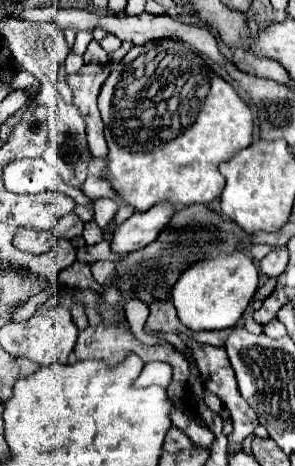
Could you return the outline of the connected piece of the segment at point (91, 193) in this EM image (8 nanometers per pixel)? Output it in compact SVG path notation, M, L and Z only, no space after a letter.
M92 158L90 160L90 168L88 168L88 178L86 178L86 182L82 184L82 192L88 196L88 198L92 198L92 200L96 200L96 198L100 198L100 196L106 196L106 198L112 198L114 202L118 202L120 206L122 206L122 200L118 200L110 190L110 184L108 182L104 182L100 176L98 176L98 172L102 170L102 166L104 166L104 160L98 160L98 158Z

